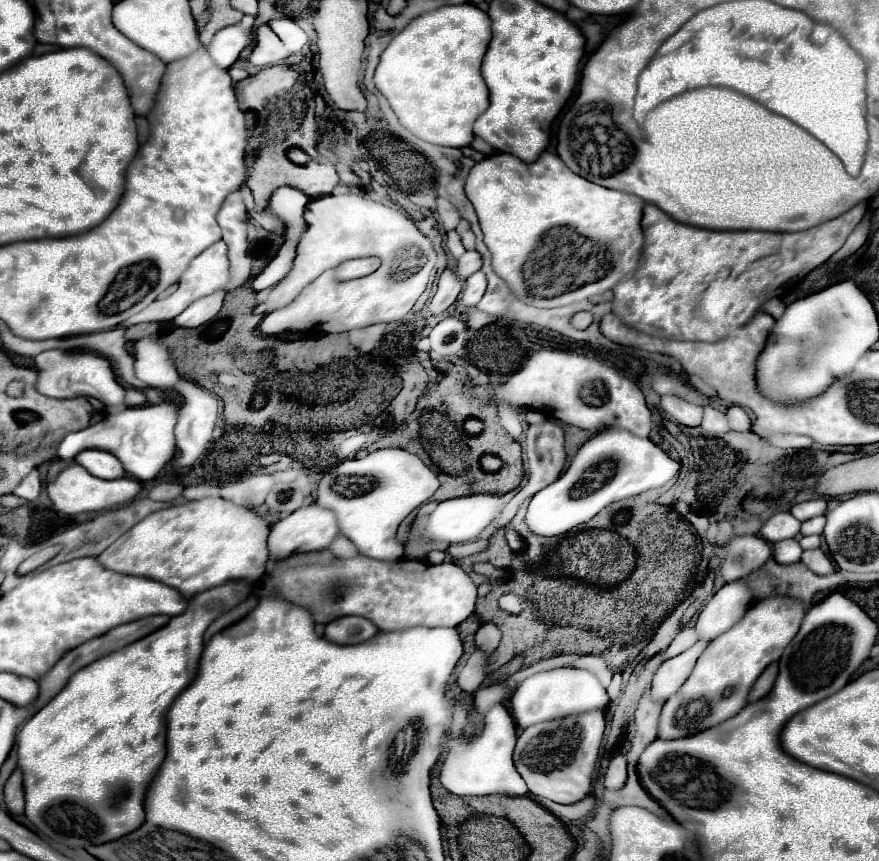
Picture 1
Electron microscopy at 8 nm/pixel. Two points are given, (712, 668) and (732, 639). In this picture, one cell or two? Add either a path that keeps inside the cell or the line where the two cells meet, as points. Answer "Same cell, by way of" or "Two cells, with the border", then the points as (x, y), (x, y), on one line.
Same cell, by way of (723, 657)

